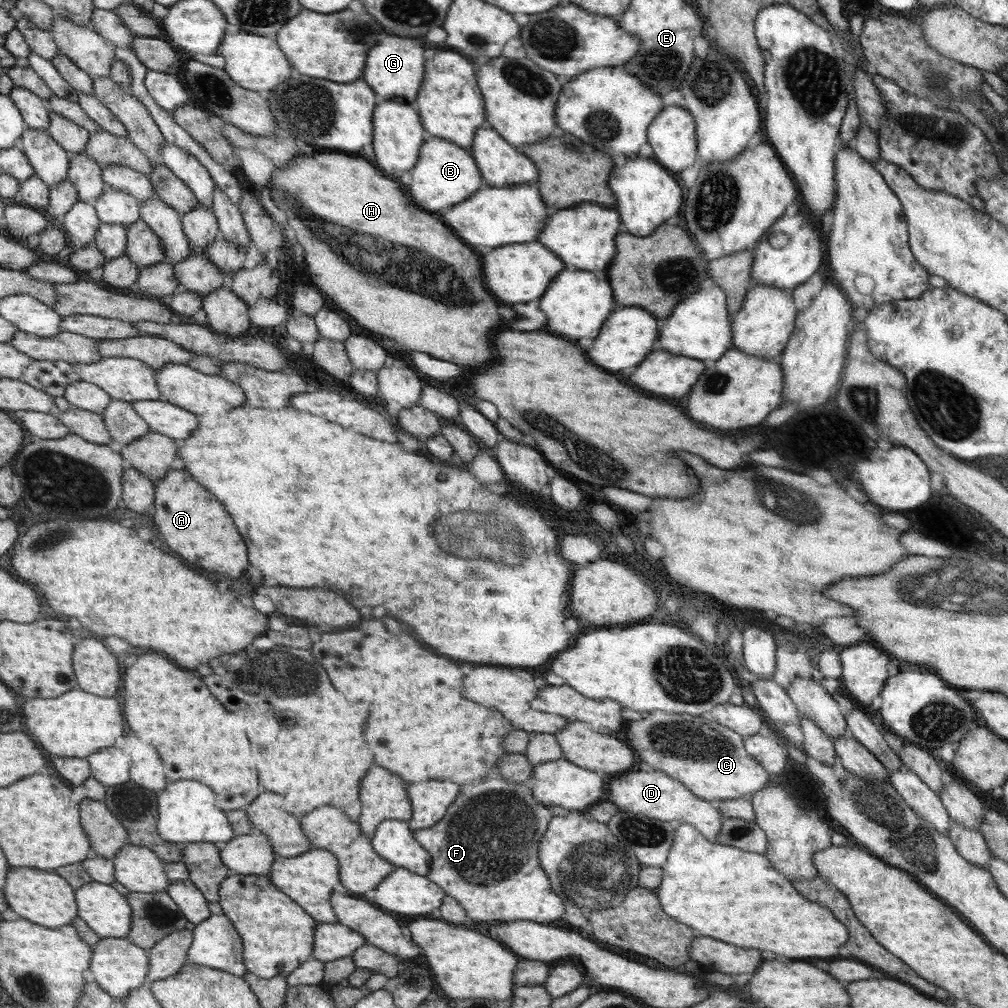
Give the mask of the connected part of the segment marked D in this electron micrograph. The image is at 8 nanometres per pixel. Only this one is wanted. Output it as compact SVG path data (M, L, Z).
M630 770L611 776L608 783L608 801L612 801L620 811L642 814L648 818L682 825L691 824L699 829L709 841L718 839L724 821L723 812L716 803L704 800L691 791L685 784L680 784L675 777L665 772L645 772Z

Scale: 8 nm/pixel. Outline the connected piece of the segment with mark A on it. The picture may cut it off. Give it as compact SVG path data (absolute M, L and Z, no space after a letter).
M170 468L156 484L154 526L170 550L180 554L188 564L214 572L220 578L240 578L248 566L246 544L224 506L182 469Z

